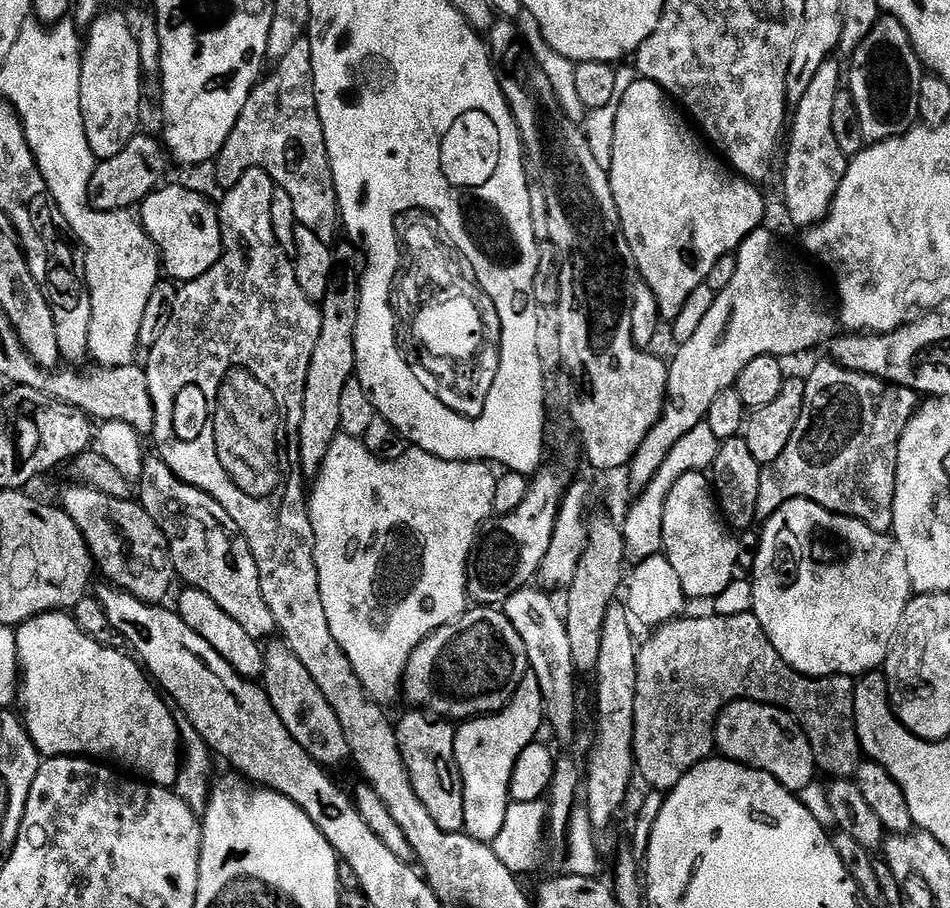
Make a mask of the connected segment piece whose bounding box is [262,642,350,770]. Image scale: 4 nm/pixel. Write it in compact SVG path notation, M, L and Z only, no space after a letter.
M283 642L267 645L264 648L264 674L262 687L270 698L278 718L282 718L282 726L290 730L290 738L310 754L318 763L328 770L334 770L339 764L348 764L348 743L346 734L342 734L342 722L338 722L338 714L334 714L334 706L326 702L322 690L318 690L314 678L310 678L310 670L298 662L298 654L290 650Z

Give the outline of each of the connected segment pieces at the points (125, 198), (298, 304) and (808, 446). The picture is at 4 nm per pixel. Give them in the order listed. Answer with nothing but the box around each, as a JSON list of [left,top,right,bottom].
[[88,134,169,212],[146,168,322,432],[757,358,917,533]]

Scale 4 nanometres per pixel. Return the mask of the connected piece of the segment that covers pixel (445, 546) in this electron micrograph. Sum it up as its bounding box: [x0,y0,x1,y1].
[307,434,498,706]

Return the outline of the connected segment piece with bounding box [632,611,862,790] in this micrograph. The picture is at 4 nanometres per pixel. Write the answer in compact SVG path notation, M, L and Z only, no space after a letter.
M751 611L738 614L734 617L722 617L708 614L701 620L686 620L677 618L668 623L661 624L651 634L648 641L639 645L636 653L636 693L634 694L634 746L632 753L636 755L636 772L649 785L652 790L671 790L679 780L694 766L698 766L704 760L713 755L716 743L716 720L723 712L725 704L731 704L733 700L756 700L759 704L773 704L783 712L789 712L791 716L800 723L801 730L806 734L810 746L814 750L816 767L821 773L829 772L832 778L852 778L860 769L862 763L862 749L860 739L856 733L856 719L854 718L854 690L856 685L850 676L804 676L796 672L791 666L774 650L770 638L766 638L766 630L758 622L758 618Z

